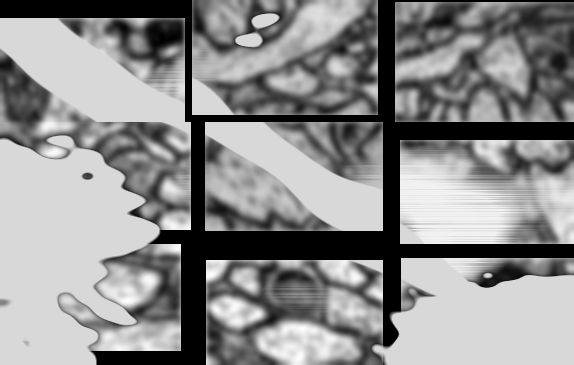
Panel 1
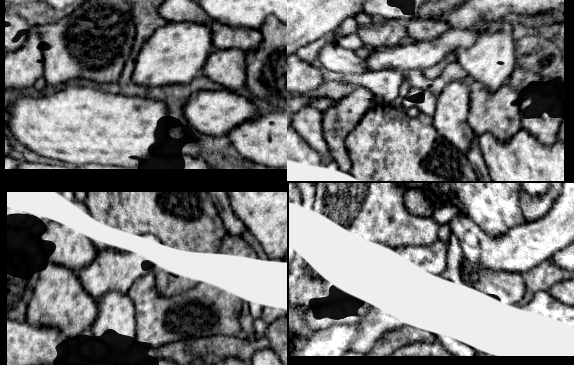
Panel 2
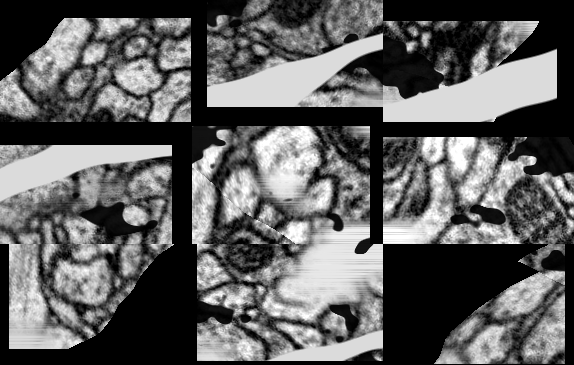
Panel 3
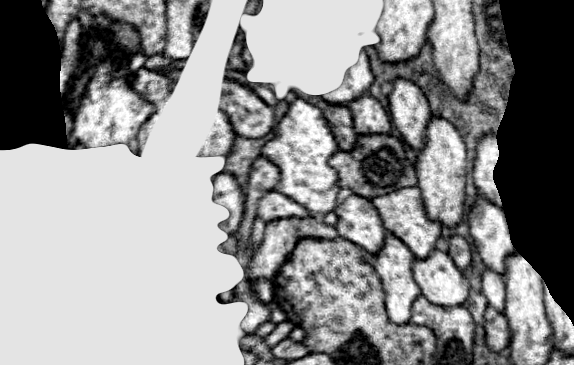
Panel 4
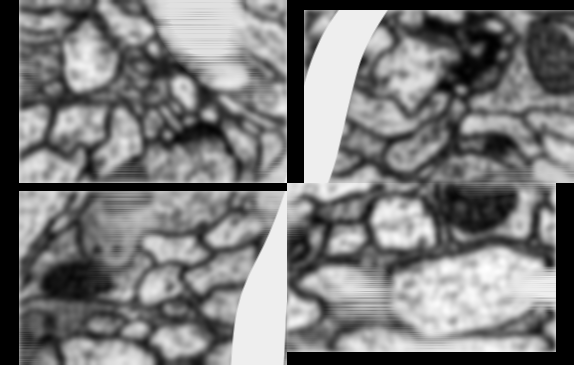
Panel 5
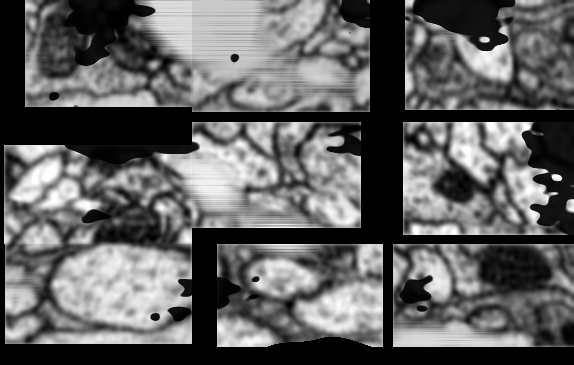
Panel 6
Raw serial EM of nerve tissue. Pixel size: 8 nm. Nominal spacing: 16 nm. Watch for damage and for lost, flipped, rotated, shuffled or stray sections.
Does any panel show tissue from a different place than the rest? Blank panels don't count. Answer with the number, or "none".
none

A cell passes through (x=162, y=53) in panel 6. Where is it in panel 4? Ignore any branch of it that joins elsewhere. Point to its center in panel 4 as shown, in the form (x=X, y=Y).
(x=108, y=117)

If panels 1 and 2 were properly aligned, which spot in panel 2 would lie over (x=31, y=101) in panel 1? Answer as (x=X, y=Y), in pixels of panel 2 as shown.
(x=349, y=203)

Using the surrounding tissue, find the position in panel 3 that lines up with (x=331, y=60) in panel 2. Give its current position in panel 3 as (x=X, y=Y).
(x=136, y=214)

